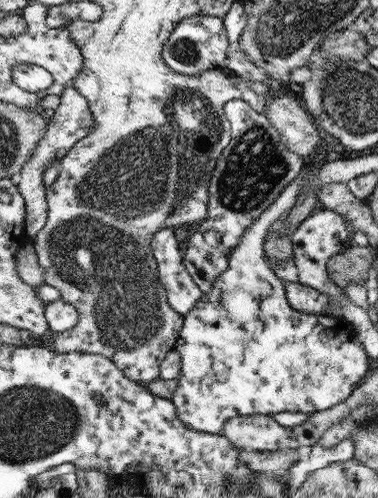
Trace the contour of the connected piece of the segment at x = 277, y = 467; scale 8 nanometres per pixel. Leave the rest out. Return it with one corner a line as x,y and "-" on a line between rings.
299,448
281,452
240,449
238,458
255,472
267,473
272,471
275,473
276,479
279,480
282,476
287,475
292,462
296,461
298,451

